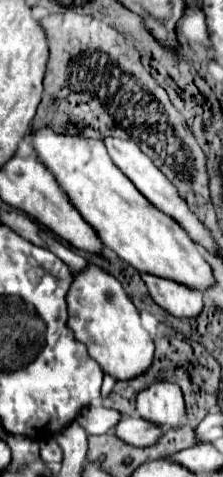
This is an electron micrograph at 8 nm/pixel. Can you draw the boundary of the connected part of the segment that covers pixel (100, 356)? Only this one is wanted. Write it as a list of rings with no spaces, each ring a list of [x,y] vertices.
[[[89,265],[83,273],[75,275],[67,295],[67,305],[69,327],[81,343],[95,345],[87,349],[89,355],[99,363],[103,373],[111,375],[115,381],[129,381],[149,371],[149,367],[153,365],[155,345],[141,325],[139,311],[115,277],[107,275],[97,265]]]

